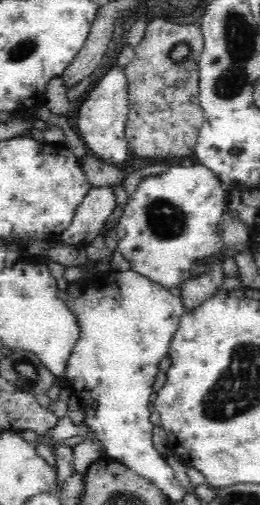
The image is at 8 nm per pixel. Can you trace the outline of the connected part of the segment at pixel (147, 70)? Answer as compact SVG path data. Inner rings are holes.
M151 18L143 42L134 48L135 58L125 66L129 113L126 140L130 151L141 158L185 157L194 154L204 122L200 106L198 60L204 49L199 24L177 24Z

